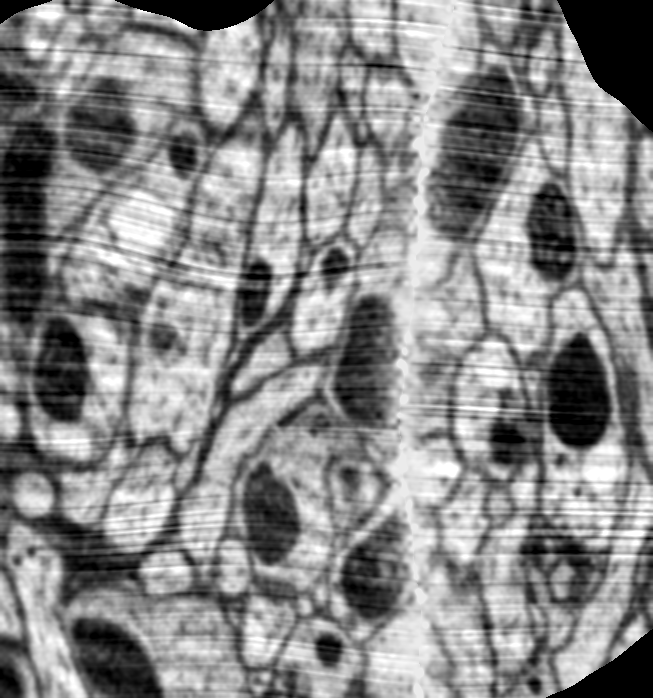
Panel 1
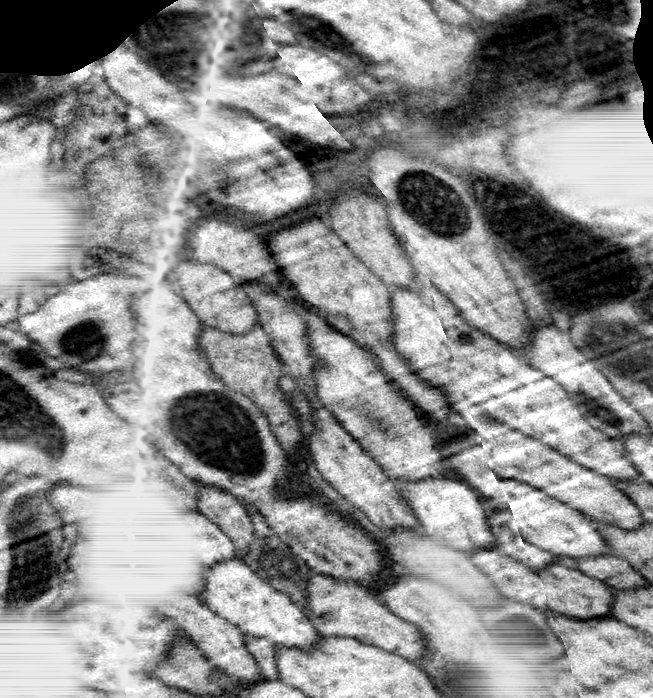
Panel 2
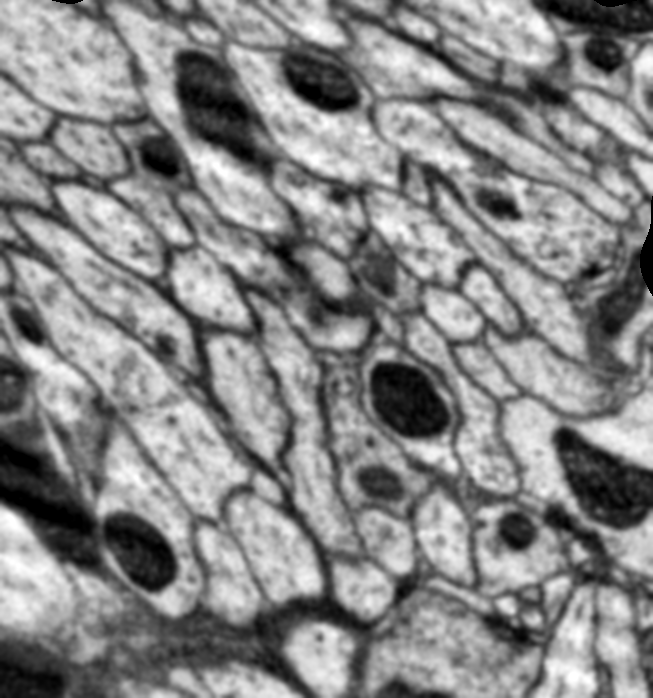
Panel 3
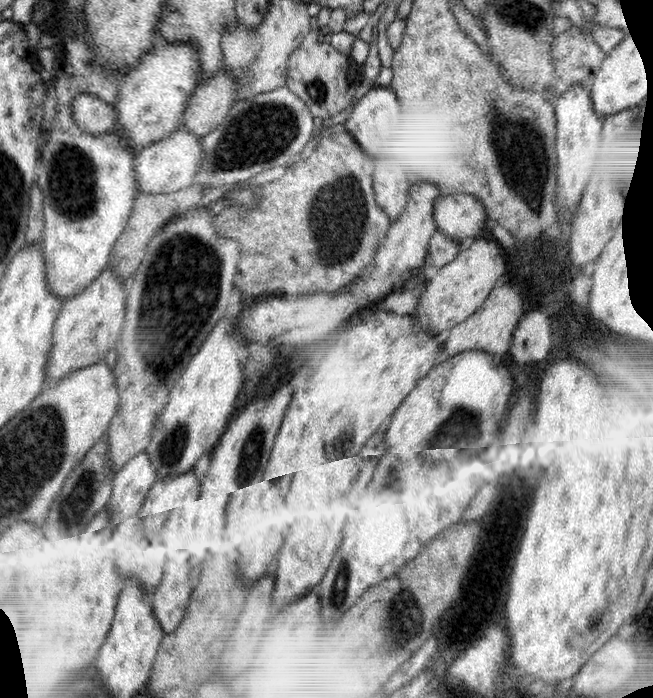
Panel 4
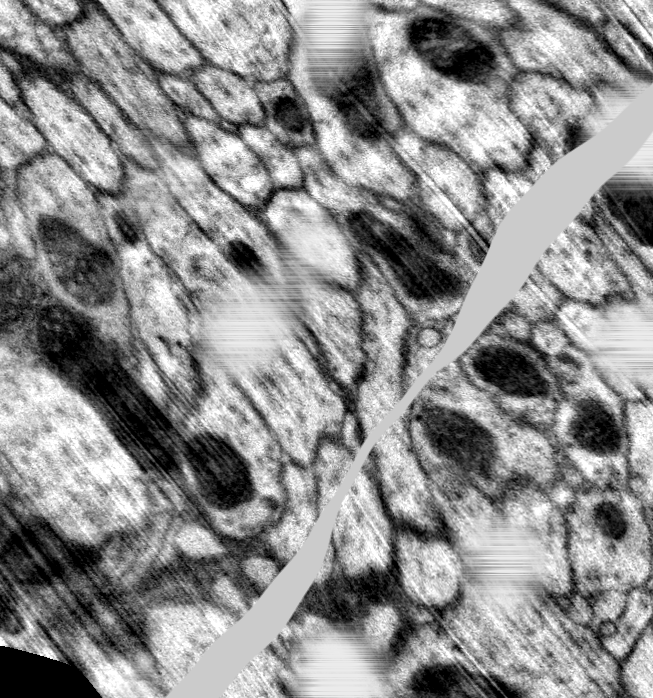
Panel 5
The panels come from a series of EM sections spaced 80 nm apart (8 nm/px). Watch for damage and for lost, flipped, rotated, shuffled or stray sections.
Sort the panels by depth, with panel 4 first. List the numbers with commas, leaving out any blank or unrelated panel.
4, 1, 5, 3, 2

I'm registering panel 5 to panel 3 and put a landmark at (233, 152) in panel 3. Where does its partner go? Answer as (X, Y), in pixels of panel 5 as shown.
(347, 105)

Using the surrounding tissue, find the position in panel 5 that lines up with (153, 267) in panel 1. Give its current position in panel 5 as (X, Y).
(198, 329)

